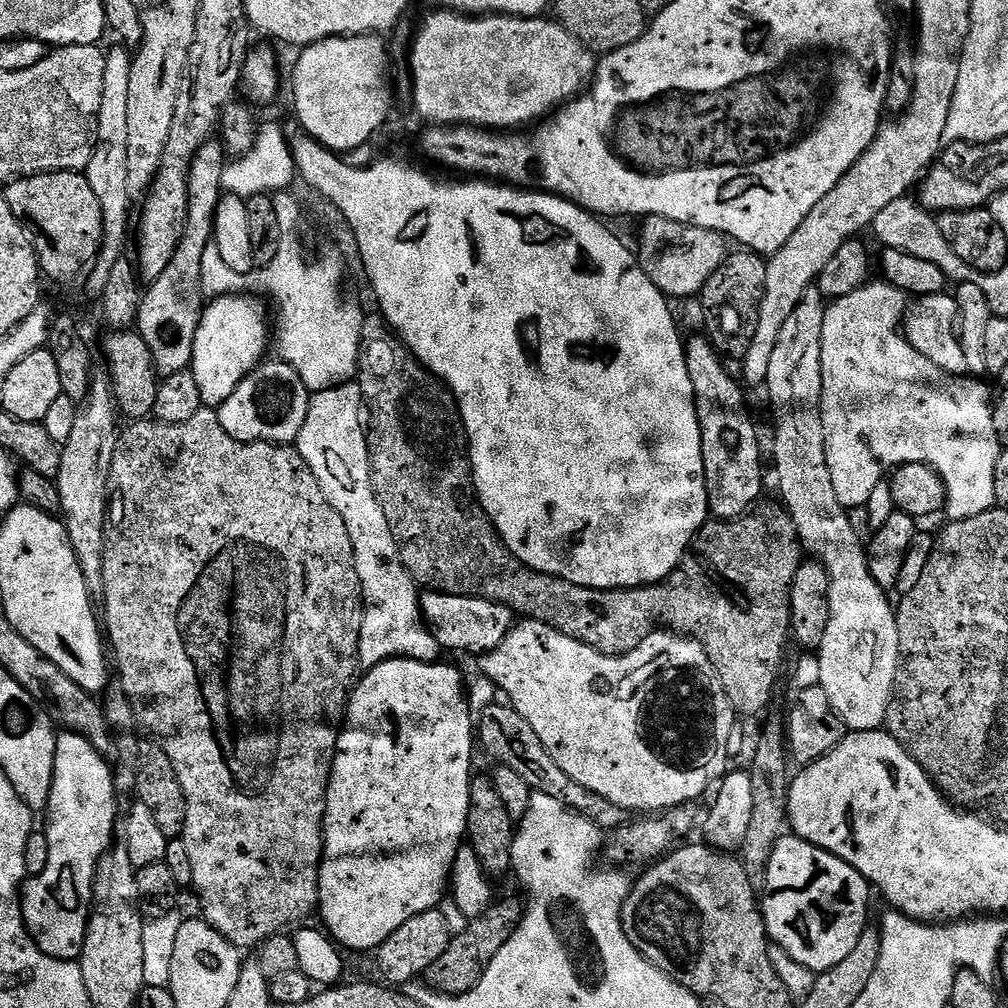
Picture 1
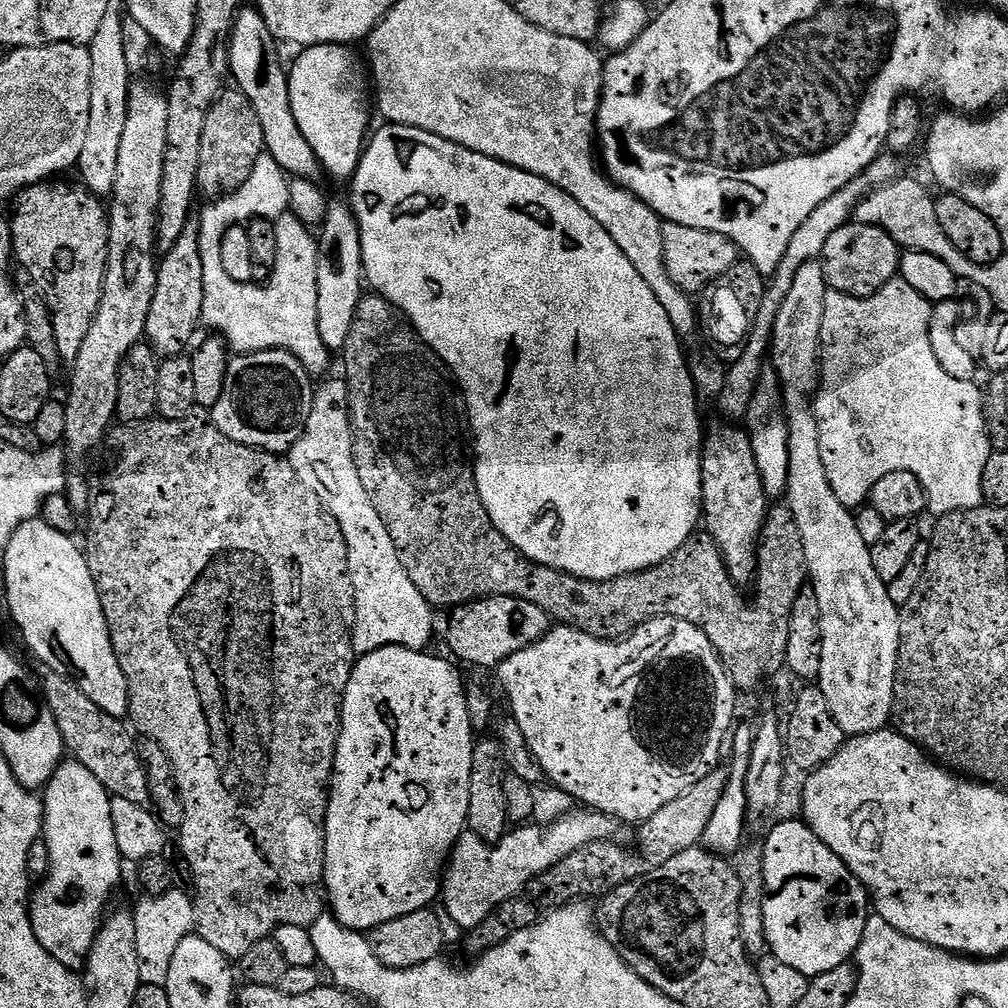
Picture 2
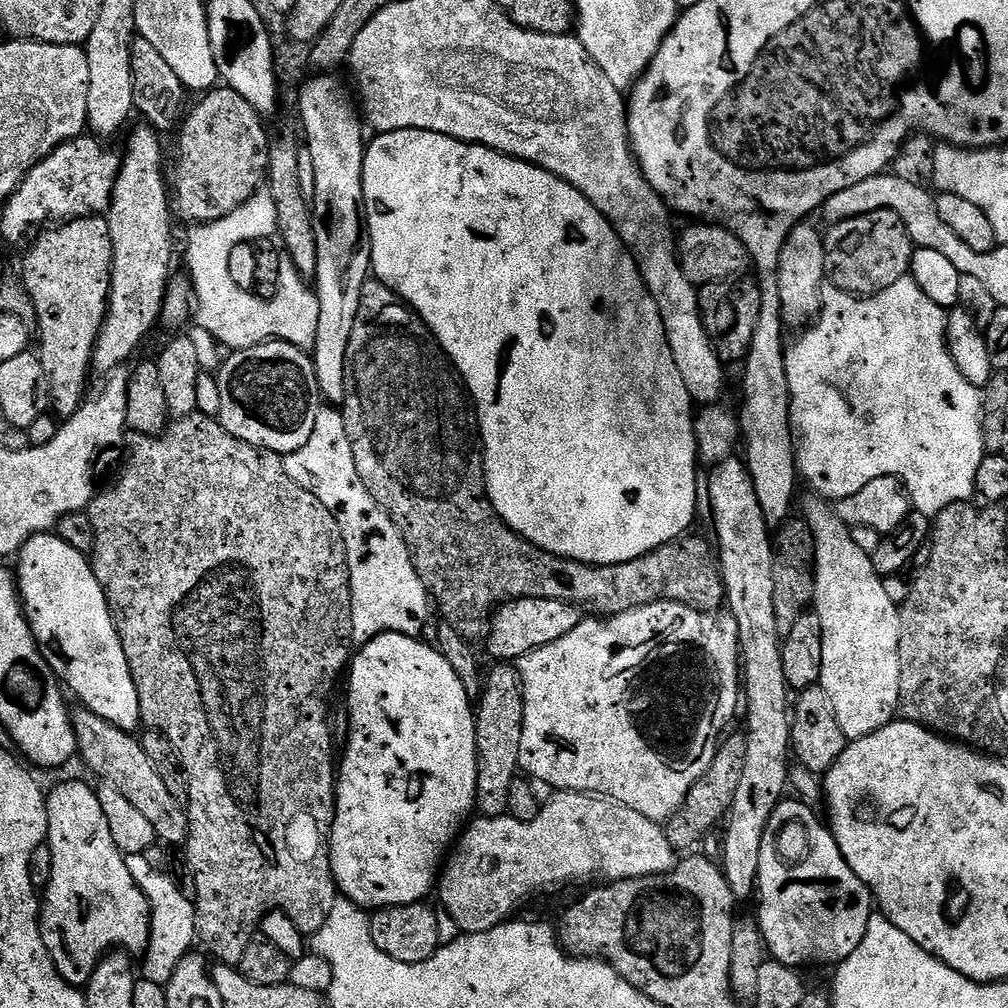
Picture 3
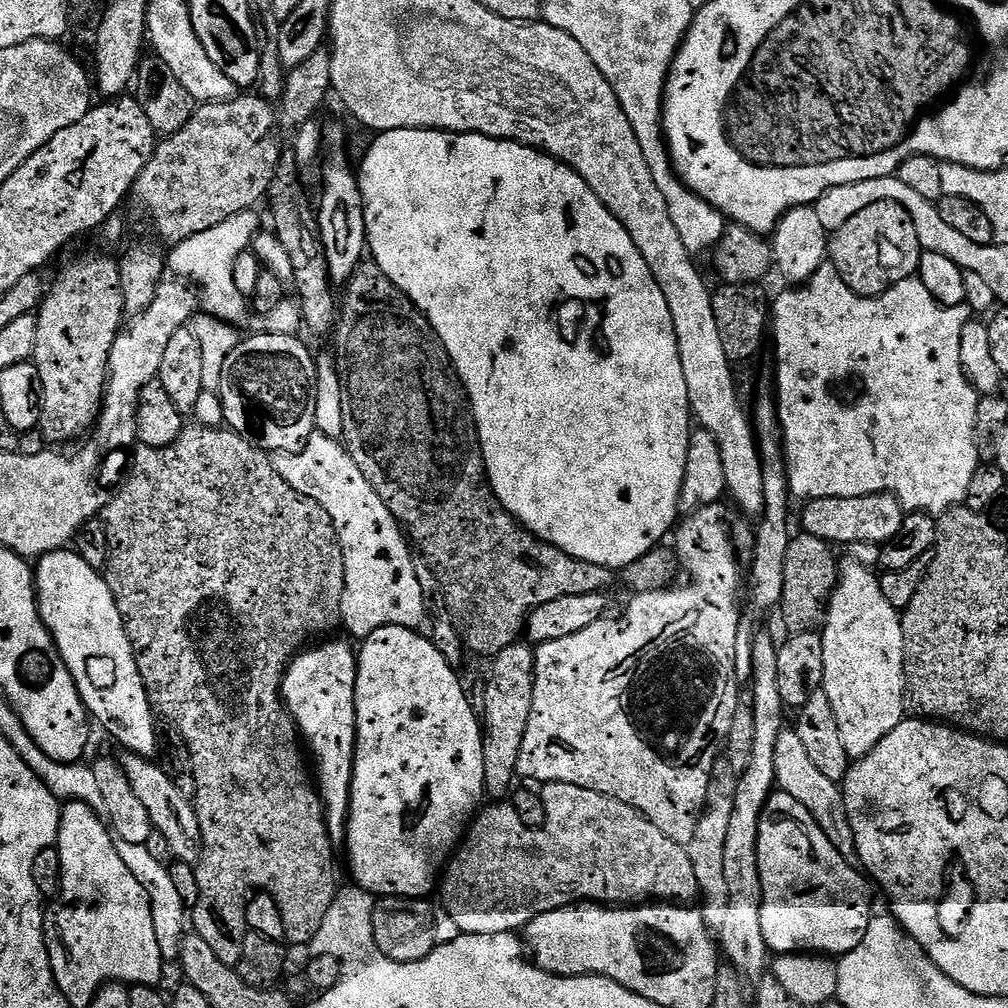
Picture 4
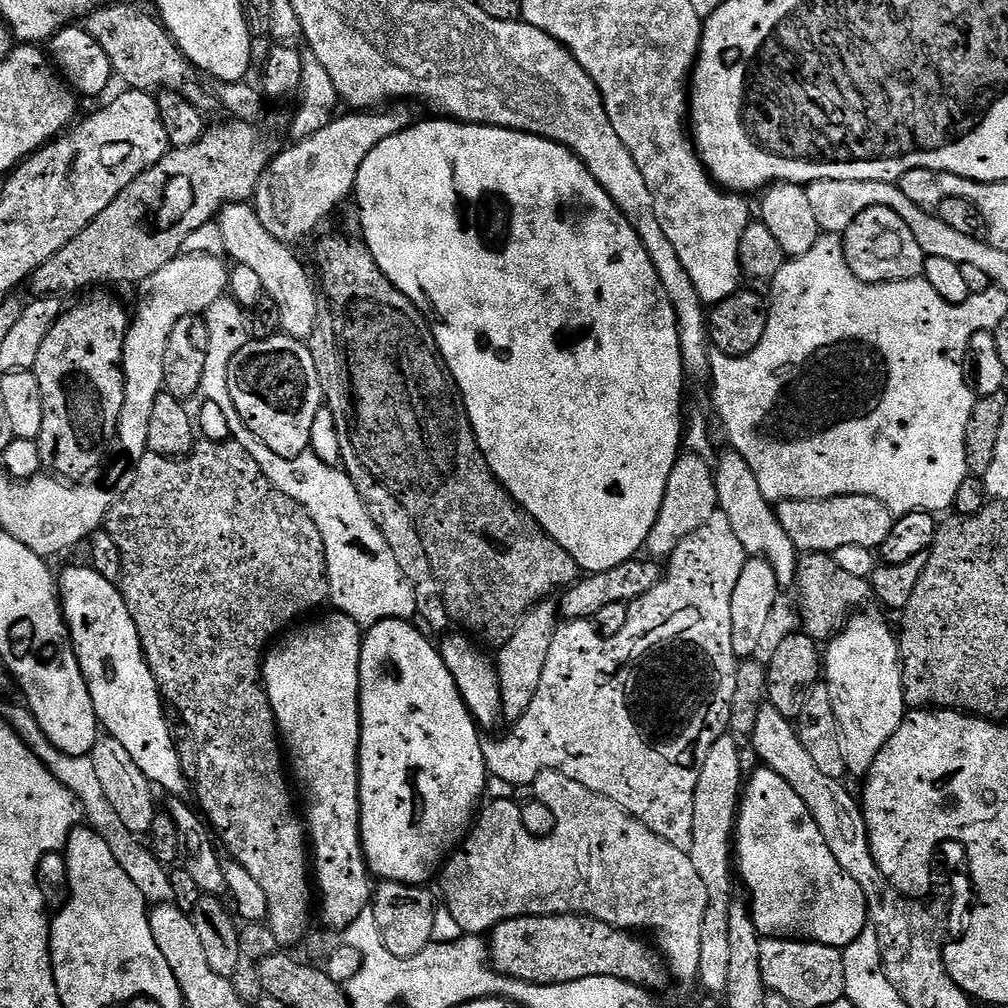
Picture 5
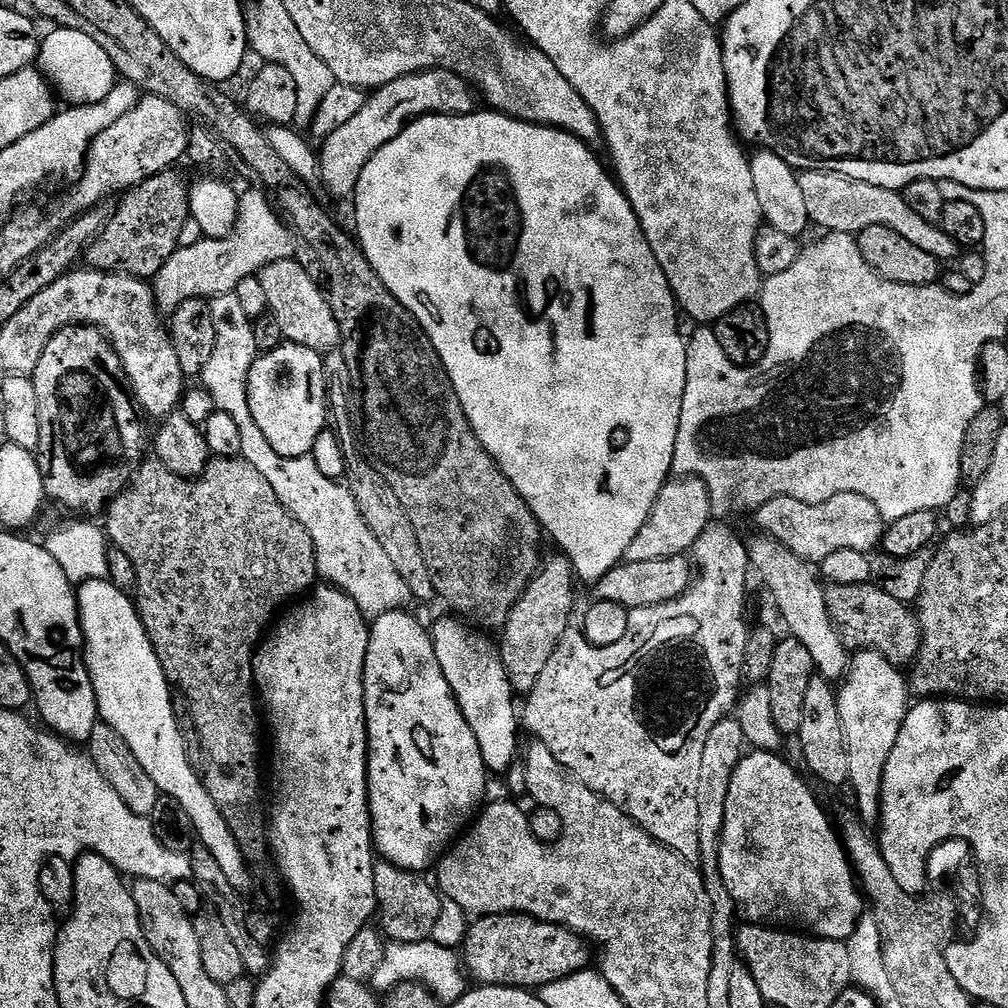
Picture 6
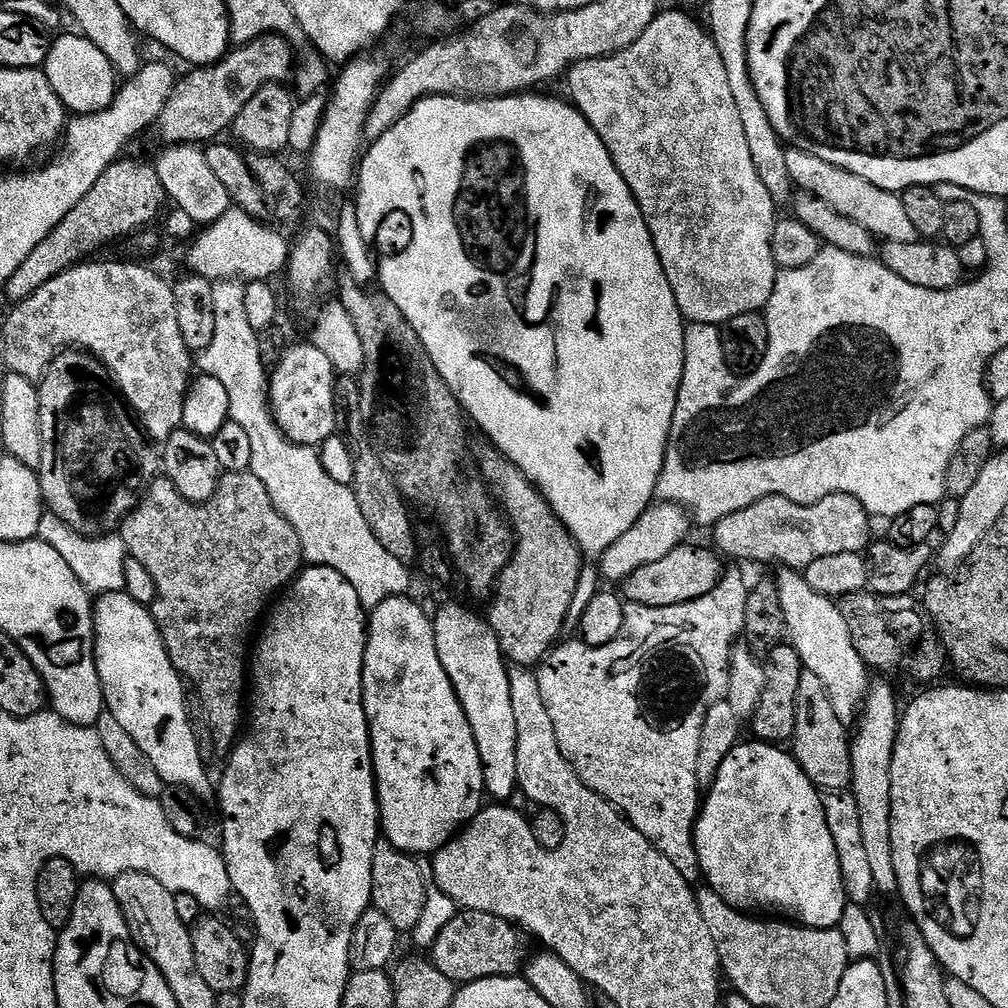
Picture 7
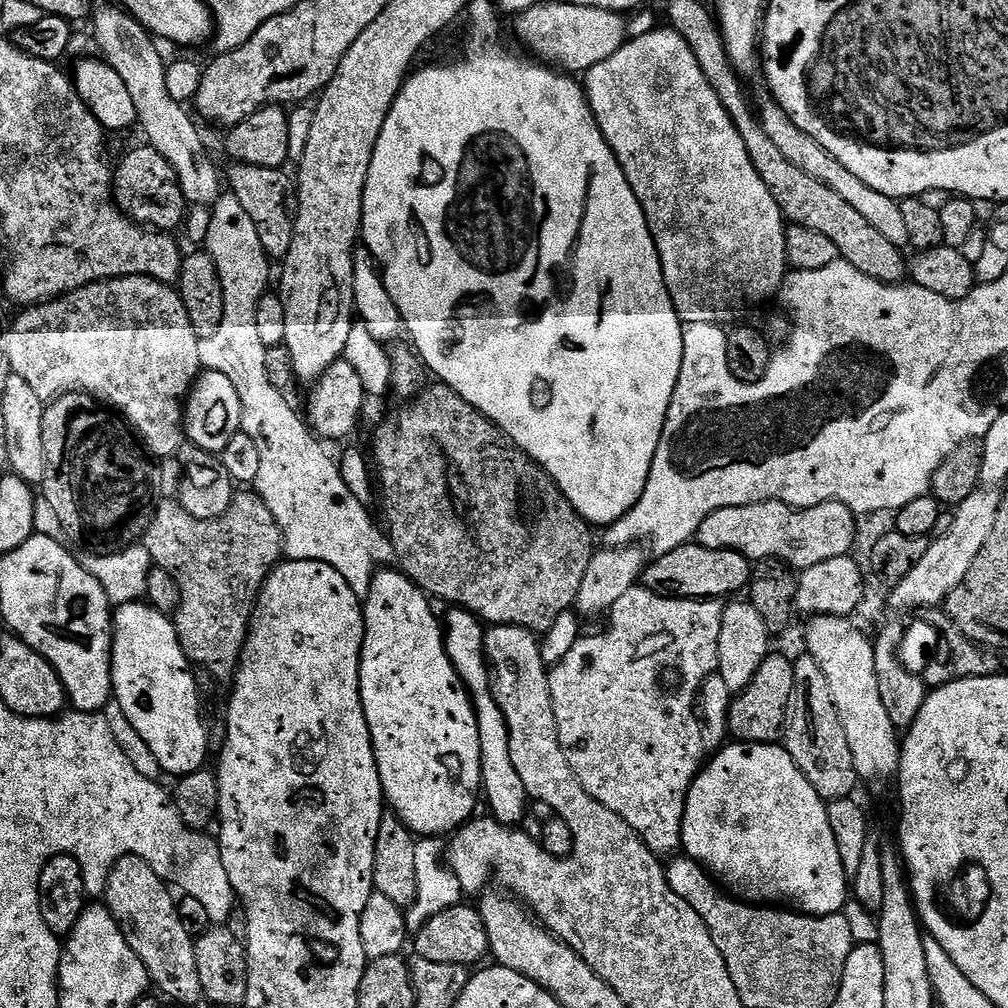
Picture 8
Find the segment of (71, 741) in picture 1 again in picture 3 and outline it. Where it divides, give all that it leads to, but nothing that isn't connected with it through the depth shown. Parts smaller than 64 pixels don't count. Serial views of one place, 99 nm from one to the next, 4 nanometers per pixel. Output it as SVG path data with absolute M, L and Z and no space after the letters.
M68 780L65 784L58 785L53 792L49 791L46 799L48 802L48 839L46 842L51 846L54 854L54 874L50 878L47 888L43 889L42 892L40 933L46 942L46 950L52 955L52 961L58 970L58 974L62 974L62 978L66 978L68 984L84 986L87 985L100 961L109 952L123 949L129 954L143 954L148 951L148 939L152 929L152 907L146 898L146 894L142 894L138 882L134 882L134 874L130 874L130 866L124 853L118 850L118 846L114 846L114 838L110 834L110 822L106 822L106 810L102 808L102 802L98 798L96 788L93 785L83 784L80 780Z

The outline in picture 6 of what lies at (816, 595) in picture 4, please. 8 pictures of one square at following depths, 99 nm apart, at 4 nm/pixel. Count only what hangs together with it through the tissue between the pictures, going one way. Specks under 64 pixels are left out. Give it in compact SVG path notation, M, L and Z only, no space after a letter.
M871 582L854 586L831 585L824 598L832 624L845 648L881 652L901 670L915 661L920 646L920 626L917 613L909 605L898 602L898 598L890 598L886 590L878 590Z

